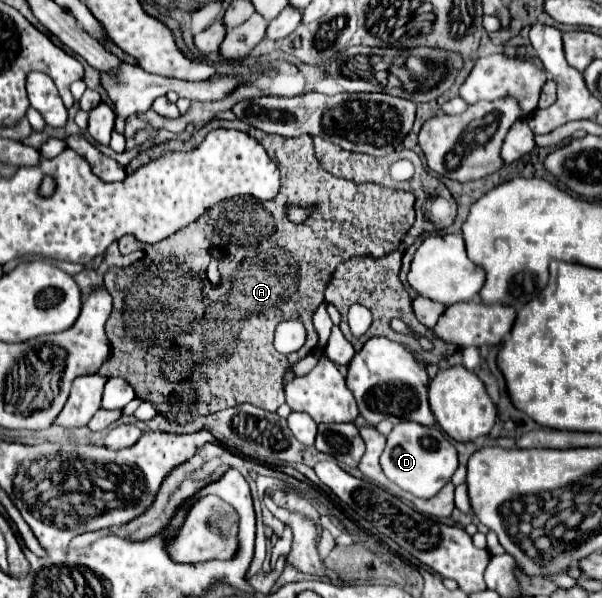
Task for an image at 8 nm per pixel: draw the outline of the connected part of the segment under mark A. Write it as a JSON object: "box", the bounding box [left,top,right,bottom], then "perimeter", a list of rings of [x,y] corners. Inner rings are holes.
{"box":[99,120,457,424],"perimeter":[[[211,120],[207,126],[197,130],[191,140],[172,140],[141,152],[137,158],[133,158],[125,166],[125,172],[133,174],[137,168],[149,164],[151,160],[157,159],[166,151],[190,151],[191,148],[197,146],[197,142],[203,142],[205,136],[215,128],[239,128],[257,139],[281,170],[281,190],[273,200],[265,200],[265,202],[251,200],[251,198],[247,198],[247,200],[235,198],[235,200],[219,202],[219,204],[215,204],[215,208],[207,210],[201,216],[201,220],[195,220],[195,224],[181,228],[179,232],[175,232],[173,236],[169,236],[157,244],[145,244],[133,236],[123,236],[119,240],[119,250],[145,250],[145,256],[127,268],[109,268],[105,274],[105,288],[113,296],[113,312],[105,326],[107,338],[111,342],[111,358],[99,368],[101,376],[119,376],[119,378],[127,380],[133,386],[135,396],[139,400],[151,402],[159,414],[163,414],[165,418],[175,420],[179,424],[203,418],[207,414],[213,414],[213,412],[219,412],[219,410],[225,410],[229,406],[243,404],[243,402],[249,402],[263,410],[275,412],[285,402],[285,390],[283,390],[285,372],[305,354],[313,352],[313,348],[317,344],[317,332],[313,330],[311,316],[317,310],[317,306],[323,304],[325,300],[327,300],[327,304],[333,304],[341,312],[339,328],[343,330],[345,338],[353,344],[355,352],[359,352],[361,346],[369,338],[385,336],[401,346],[407,346],[415,354],[415,358],[425,366],[431,362],[437,364],[439,358],[445,360],[455,354],[457,348],[453,344],[447,344],[447,342],[435,338],[435,334],[431,330],[427,330],[423,324],[419,324],[419,320],[415,318],[413,308],[411,308],[411,298],[399,282],[399,268],[401,268],[403,252],[415,242],[415,238],[421,232],[435,230],[434,224],[425,220],[425,216],[421,212],[421,204],[431,196],[453,198],[451,192],[447,190],[447,186],[443,182],[439,182],[437,178],[433,178],[423,168],[423,164],[415,152],[403,150],[403,158],[409,158],[415,166],[413,180],[405,182],[405,190],[409,190],[409,192],[403,192],[403,190],[393,190],[393,188],[397,188],[397,182],[393,182],[387,172],[389,166],[401,158],[399,152],[393,152],[385,158],[375,158],[369,154],[357,154],[351,150],[343,150],[319,136],[315,136],[313,140],[311,140],[311,136],[285,138],[285,136],[259,132],[259,129],[249,126],[249,124],[243,124],[241,120],[233,120],[233,122]],[[211,248],[219,248],[225,252],[225,258],[219,262],[221,264],[219,270],[221,270],[221,278],[223,278],[221,288],[213,288],[205,276],[205,270],[211,262]],[[351,304],[361,304],[361,306],[369,308],[373,314],[373,324],[369,326],[365,336],[357,338],[349,330],[347,312],[349,312]],[[291,318],[301,320],[305,324],[307,340],[299,348],[299,352],[281,354],[273,346],[273,332],[275,332],[277,324],[281,324],[283,320],[291,320]],[[393,318],[403,320],[419,336],[429,338],[433,342],[433,350],[421,348],[421,344],[415,336],[395,332],[389,324]]]}

